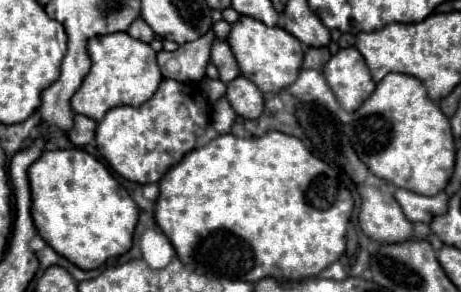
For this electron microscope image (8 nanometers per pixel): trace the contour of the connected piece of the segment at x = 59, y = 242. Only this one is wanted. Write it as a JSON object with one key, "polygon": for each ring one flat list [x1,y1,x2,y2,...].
{"polygon":[[80,148,46,150,28,168,32,220,36,232,64,258,82,270,94,270,108,258,132,248,138,208,108,166]]}

